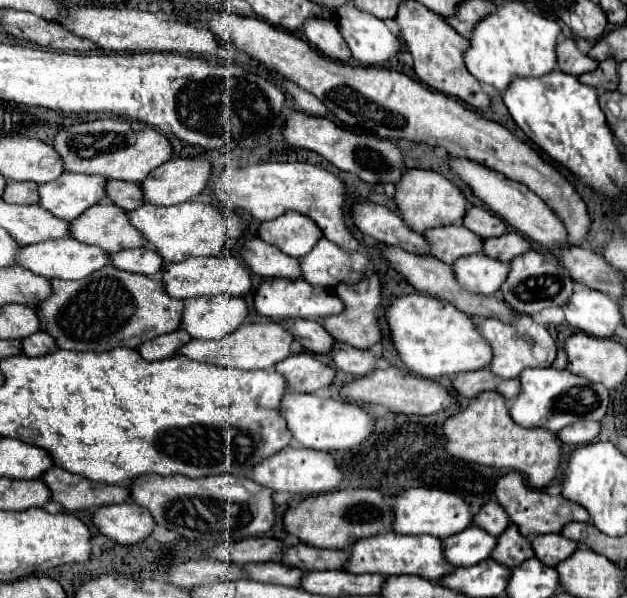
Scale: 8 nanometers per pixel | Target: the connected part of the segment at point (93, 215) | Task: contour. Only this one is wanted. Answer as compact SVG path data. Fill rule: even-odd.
M92 205L70 225L72 237L96 245L106 253L118 253L122 249L144 247L144 237L136 233L136 227L128 221L128 211L118 205Z

